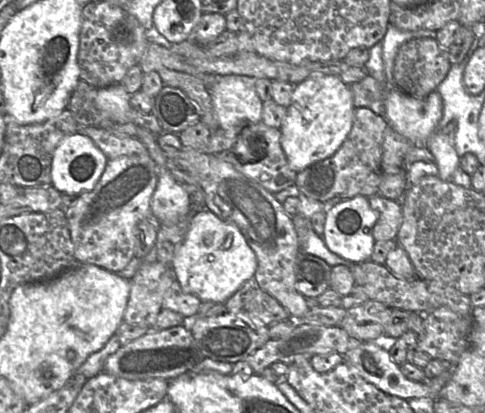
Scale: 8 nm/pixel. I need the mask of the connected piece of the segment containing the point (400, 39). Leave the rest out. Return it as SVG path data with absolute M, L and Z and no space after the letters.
M393 25L388 26L387 32L382 40L383 63L386 82L390 87L397 87L393 77L393 67L399 48L407 41L414 38L432 37L436 39L436 31L416 30L405 31Z

